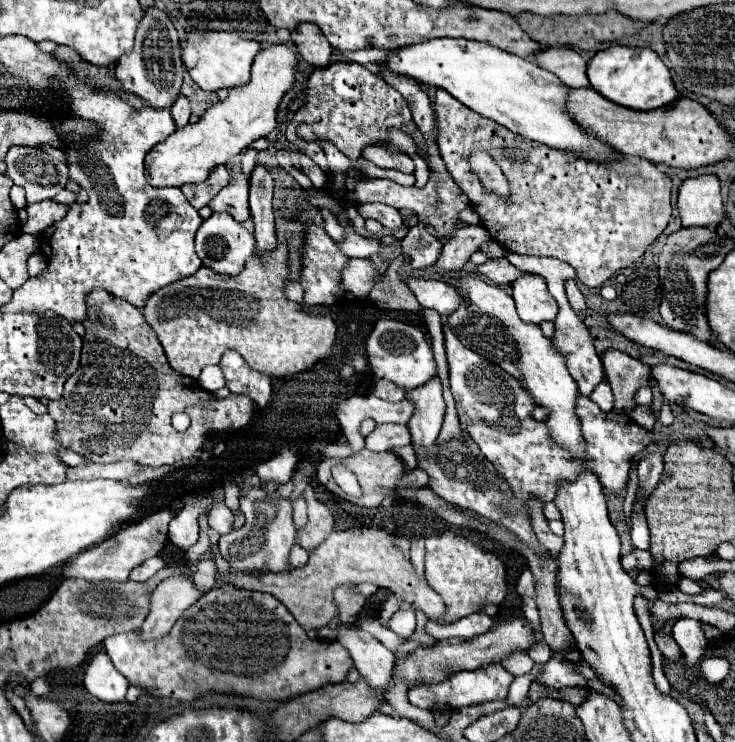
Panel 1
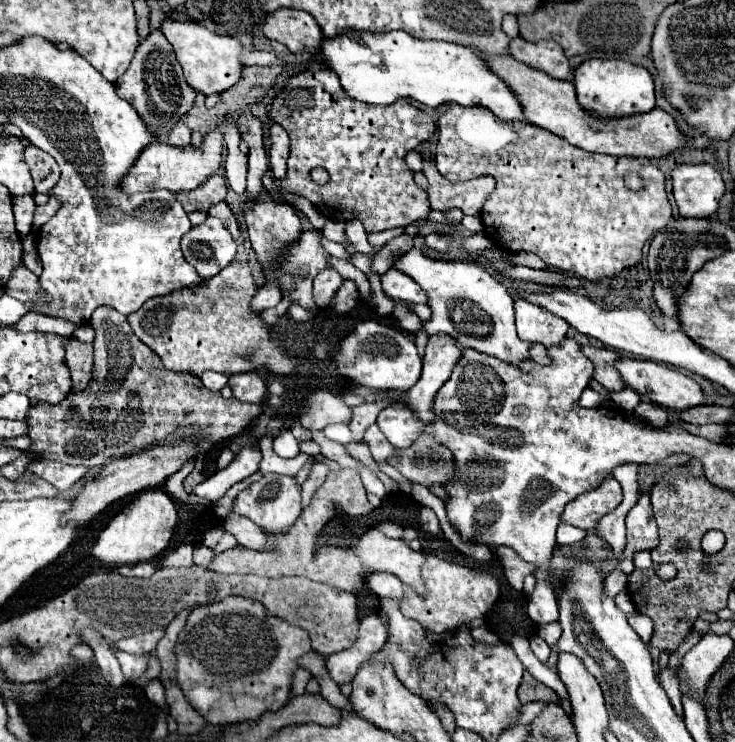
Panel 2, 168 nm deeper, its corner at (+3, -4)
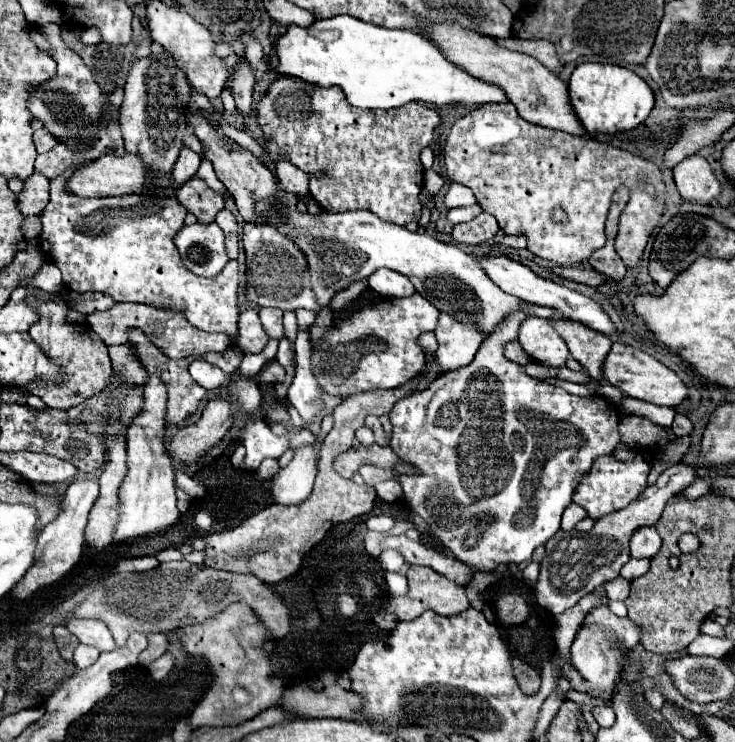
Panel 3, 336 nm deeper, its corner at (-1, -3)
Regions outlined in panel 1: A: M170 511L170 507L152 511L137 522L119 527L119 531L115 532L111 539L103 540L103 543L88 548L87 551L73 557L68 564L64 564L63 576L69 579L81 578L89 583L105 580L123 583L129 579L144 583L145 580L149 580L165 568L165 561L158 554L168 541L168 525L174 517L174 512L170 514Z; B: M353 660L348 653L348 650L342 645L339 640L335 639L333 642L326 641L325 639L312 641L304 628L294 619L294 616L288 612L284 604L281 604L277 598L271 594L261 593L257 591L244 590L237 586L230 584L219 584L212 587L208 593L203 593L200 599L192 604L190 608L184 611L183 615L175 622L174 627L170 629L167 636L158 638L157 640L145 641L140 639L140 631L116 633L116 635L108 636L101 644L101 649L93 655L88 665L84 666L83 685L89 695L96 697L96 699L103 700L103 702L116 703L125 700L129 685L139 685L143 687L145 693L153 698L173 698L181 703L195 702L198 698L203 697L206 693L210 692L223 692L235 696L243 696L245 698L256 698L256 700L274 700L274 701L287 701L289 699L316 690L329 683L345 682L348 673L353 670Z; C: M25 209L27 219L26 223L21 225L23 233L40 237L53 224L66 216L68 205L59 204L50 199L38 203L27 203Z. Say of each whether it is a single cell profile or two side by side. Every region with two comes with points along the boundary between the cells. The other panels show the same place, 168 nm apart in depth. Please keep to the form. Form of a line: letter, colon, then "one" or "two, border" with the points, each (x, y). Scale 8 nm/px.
A: two, border (157, 555), (148, 557), (134, 567), (129, 572), (129, 578)
B: two, border (100, 649), (111, 659), (113, 665), (127, 679), (129, 684)
C: one

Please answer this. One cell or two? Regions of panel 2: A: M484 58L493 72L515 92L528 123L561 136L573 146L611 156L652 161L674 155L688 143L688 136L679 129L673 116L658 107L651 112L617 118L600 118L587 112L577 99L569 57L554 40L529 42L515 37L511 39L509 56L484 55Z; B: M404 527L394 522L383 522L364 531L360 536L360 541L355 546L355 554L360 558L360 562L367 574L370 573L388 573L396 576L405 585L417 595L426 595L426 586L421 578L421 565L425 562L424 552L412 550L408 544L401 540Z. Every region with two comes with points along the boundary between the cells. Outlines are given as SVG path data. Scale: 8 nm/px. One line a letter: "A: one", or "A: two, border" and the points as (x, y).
A: two, border (510, 55), (550, 77), (571, 81)
B: two, border (375, 528), (378, 528), (388, 536), (400, 539)

